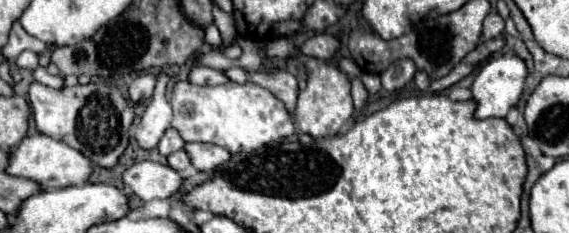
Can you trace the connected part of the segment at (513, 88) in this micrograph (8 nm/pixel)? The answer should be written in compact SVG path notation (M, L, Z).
M504 53L500 57L492 57L488 63L484 63L474 77L474 83L470 87L472 99L478 103L474 117L476 119L488 119L488 117L504 117L520 99L522 87L526 79L526 65L520 57L514 53Z

